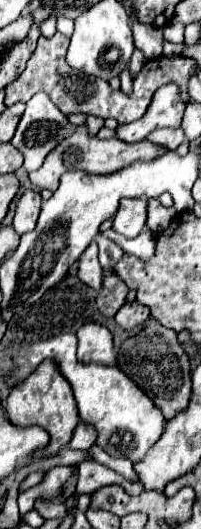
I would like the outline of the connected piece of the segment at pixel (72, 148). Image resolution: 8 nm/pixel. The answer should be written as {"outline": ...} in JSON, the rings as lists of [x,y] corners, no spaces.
{"outline":[[[80,125],[80,127],[74,127],[74,131],[62,143],[58,143],[58,147],[54,147],[54,151],[50,151],[50,155],[46,155],[42,167],[38,171],[32,171],[28,175],[28,179],[36,189],[54,191],[58,187],[64,171],[80,169],[80,171],[94,173],[94,175],[106,175],[106,171],[118,171],[118,169],[126,167],[126,163],[134,163],[134,159],[154,159],[154,155],[162,155],[162,153],[166,153],[166,149],[160,149],[148,141],[124,143],[116,137],[102,141],[98,137],[92,137],[86,129],[86,125]]]}

